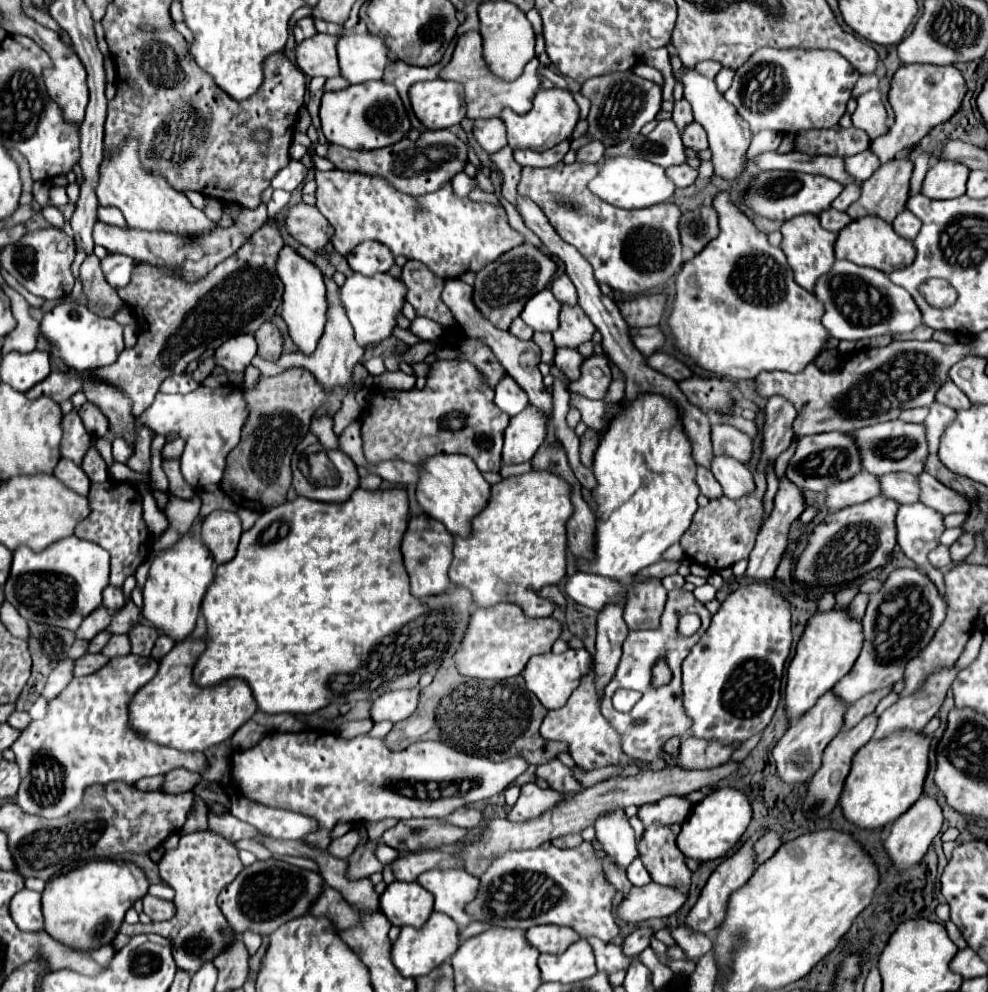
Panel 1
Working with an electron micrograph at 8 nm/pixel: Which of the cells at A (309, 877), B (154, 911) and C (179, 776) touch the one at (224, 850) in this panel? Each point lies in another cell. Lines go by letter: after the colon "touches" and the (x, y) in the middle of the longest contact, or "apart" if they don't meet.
A: touches (220, 908)
B: touches (169, 918)
C: apart

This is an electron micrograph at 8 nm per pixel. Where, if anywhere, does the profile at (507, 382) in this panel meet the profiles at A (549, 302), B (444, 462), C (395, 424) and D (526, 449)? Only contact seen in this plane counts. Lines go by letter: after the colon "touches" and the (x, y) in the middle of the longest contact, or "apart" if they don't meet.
A: apart
B: apart
C: touches (498, 406)
D: touches (519, 411)

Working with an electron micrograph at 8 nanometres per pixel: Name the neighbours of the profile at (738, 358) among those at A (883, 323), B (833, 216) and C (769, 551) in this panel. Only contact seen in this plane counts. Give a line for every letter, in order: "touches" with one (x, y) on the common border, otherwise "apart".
A: touches (823, 314)
B: apart
C: apart

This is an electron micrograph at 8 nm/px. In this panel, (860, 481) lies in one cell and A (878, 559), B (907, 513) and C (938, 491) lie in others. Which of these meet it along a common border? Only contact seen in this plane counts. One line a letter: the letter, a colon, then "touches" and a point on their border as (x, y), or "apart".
A: touches (857, 503)
B: apart
C: apart

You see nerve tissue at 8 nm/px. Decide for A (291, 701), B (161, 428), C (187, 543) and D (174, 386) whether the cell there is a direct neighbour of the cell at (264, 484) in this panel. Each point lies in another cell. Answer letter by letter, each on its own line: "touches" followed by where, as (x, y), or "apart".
A: touches (278, 505)
B: touches (240, 435)
C: apart
D: apart

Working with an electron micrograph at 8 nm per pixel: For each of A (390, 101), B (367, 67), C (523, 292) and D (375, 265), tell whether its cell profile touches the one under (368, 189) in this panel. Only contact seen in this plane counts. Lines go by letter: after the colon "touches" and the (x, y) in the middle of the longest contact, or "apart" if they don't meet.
A: apart
B: apart
C: touches (500, 255)
D: touches (373, 240)

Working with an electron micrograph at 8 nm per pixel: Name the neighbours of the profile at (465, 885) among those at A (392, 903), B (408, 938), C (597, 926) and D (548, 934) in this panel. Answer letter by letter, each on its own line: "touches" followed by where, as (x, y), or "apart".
A: touches (428, 892)
B: touches (450, 918)
C: touches (472, 901)
D: apart

